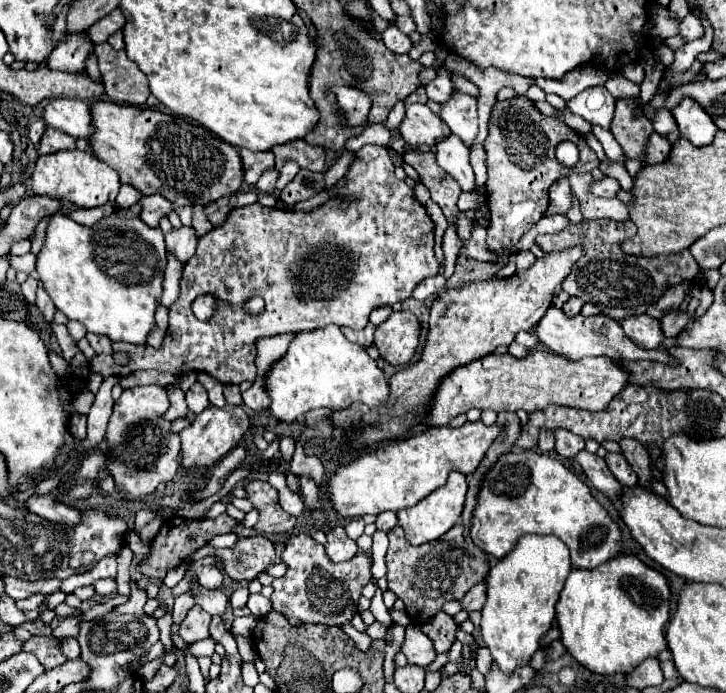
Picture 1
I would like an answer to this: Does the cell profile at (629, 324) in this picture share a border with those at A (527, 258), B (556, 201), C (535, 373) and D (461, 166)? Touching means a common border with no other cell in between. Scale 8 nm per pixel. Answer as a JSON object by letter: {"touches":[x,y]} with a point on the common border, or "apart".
{"A":"apart","B":"apart","C":"apart","D":"apart"}

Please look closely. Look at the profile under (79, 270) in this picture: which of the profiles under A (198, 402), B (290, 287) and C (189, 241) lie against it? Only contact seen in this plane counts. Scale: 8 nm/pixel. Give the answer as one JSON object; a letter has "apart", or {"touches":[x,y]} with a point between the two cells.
{"A":"apart","B":{"touches":[129,342]},"C":{"touches":[165,243]}}

